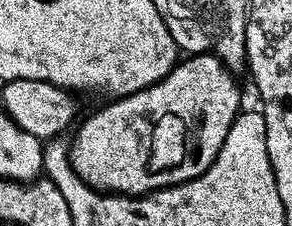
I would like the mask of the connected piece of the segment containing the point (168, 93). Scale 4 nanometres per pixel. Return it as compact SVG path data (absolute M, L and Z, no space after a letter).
M213 54L184 57L157 84L108 101L111 102L108 106L78 123L79 131L69 142L72 170L94 190L124 196L152 194L154 190L164 190L201 176L213 164L229 128L241 113L239 86L234 77L236 75Z

